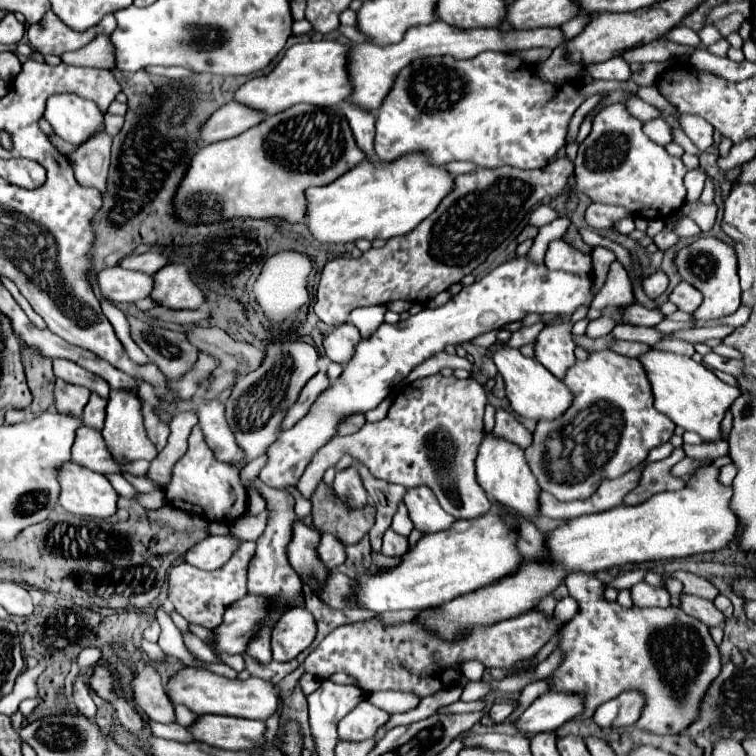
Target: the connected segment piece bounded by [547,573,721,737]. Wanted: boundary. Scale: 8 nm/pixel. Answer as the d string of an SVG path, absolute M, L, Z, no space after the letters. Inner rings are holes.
M571 573L571 575L567 575L565 585L567 585L567 589L569 589L569 595L579 603L579 611L577 611L577 615L575 615L571 621L567 621L567 623L559 629L559 645L557 645L557 651L561 651L563 661L561 661L559 667L547 677L547 681L549 681L551 691L553 691L553 689L565 689L565 693L583 693L583 691L585 691L585 717L577 717L577 721L589 719L601 703L609 701L611 697L617 697L617 695L625 693L625 689L639 691L639 693L645 697L645 707L643 707L643 711L641 711L641 717L633 723L633 727L635 727L637 731L645 731L645 733L661 735L661 737L665 737L665 735L677 735L677 733L681 733L681 729L687 729L693 721L697 721L699 709L701 709L703 693L707 691L709 683L713 683L715 677L721 673L721 653L719 653L719 647L717 647L717 645L713 643L713 639L711 639L709 627L701 625L701 621L689 617L689 615L687 615L683 609L679 609L679 607L665 607L665 609L661 609L661 607L655 607L655 609L631 607L631 609L627 609L627 607L621 607L617 601L607 601L607 599L603 599L605 585L603 585L595 575Z

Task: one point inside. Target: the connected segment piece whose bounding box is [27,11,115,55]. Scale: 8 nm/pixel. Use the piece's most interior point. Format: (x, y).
(50, 36)

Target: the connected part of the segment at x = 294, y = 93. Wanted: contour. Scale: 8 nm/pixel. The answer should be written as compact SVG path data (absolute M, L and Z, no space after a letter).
M307 41L297 43L285 51L281 61L261 77L253 77L243 83L233 99L249 109L257 109L265 115L281 113L297 103L309 103L317 107L333 107L345 101L351 93L351 85L345 73L347 47L337 41Z

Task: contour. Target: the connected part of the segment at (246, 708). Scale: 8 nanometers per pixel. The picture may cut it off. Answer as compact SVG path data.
M183 667L175 671L169 677L165 691L167 691L167 697L175 705L185 705L195 715L228 715L259 719L259 721L265 721L269 715L273 715L277 709L277 701L279 701L279 691L271 681L257 679L257 677L249 677L247 681L239 681L239 679L231 681L207 669L195 669L195 667Z

